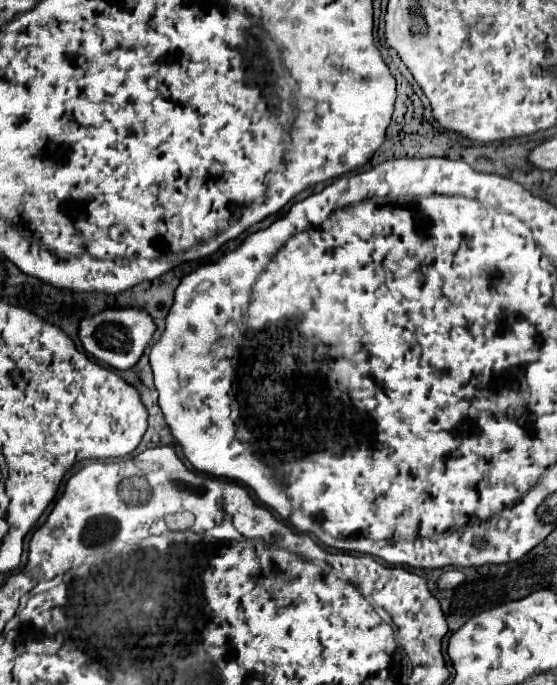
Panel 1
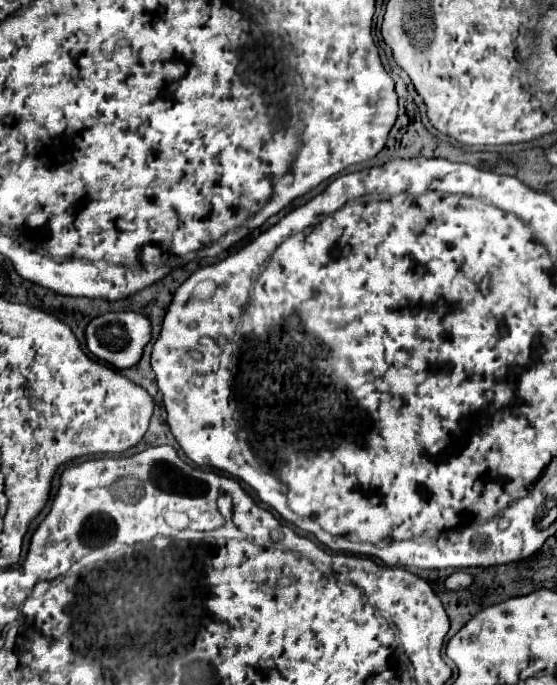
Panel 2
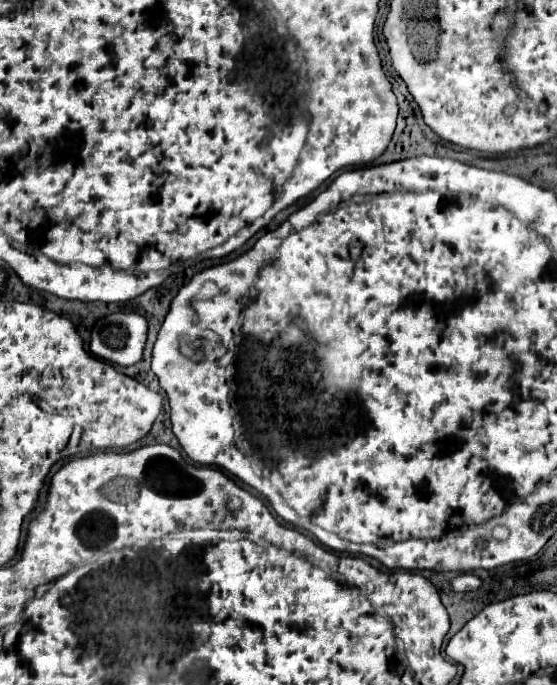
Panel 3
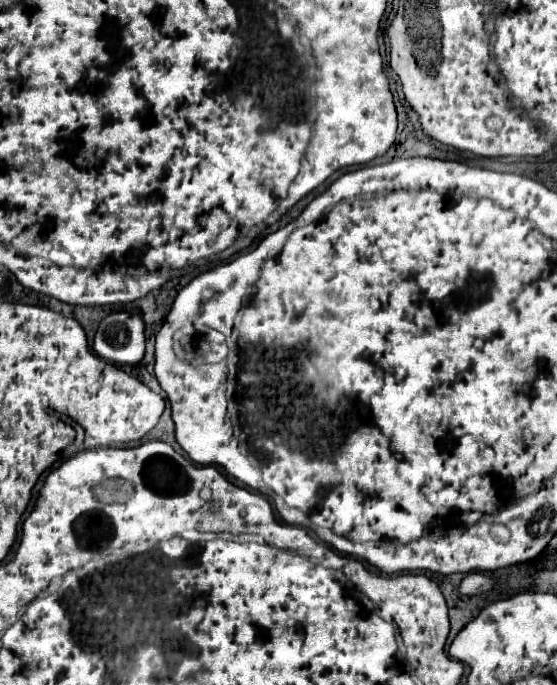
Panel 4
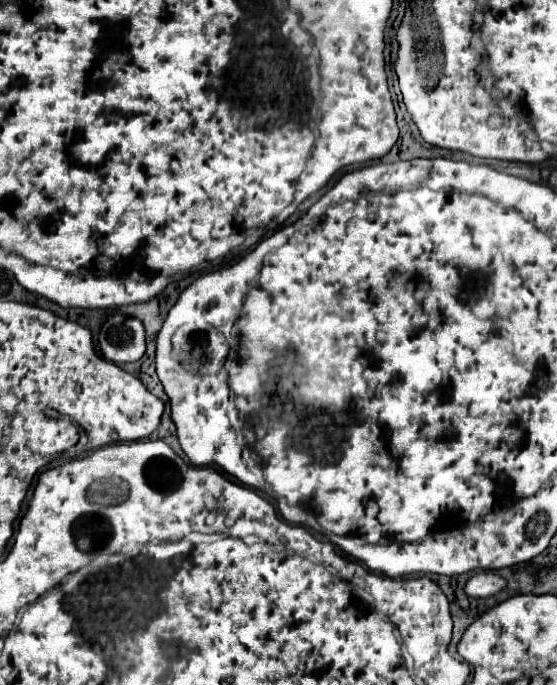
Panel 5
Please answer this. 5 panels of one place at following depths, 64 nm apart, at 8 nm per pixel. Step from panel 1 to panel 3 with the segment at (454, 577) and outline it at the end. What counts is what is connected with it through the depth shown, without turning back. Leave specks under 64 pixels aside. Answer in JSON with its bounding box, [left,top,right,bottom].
[450,572,482,592]

